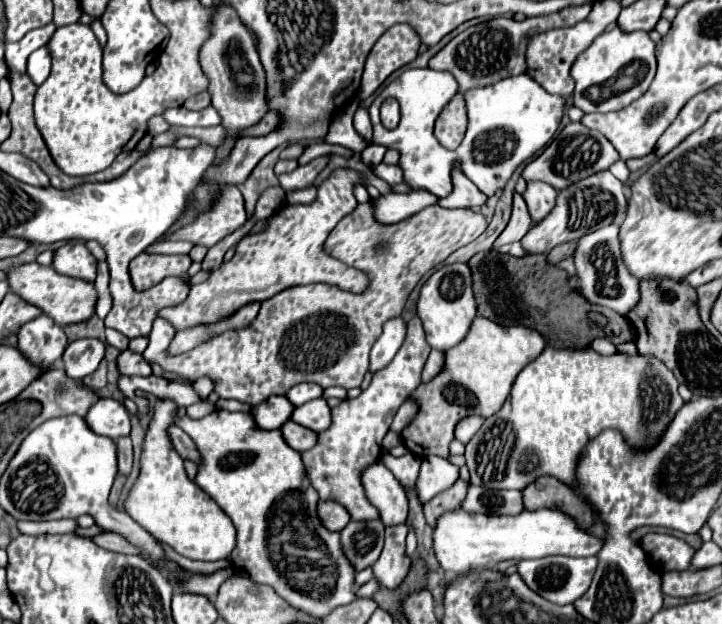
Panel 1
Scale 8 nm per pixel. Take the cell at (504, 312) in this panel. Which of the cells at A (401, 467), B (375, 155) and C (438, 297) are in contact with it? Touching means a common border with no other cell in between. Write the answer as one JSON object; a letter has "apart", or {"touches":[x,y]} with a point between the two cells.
{"A":"apart","B":"apart","C":{"touches":[472,288]}}

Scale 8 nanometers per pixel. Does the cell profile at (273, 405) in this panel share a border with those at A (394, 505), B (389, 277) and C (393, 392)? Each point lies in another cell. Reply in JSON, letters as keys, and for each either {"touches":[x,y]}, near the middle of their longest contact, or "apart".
{"A":"apart","B":{"touches":[269,397]},"C":"apart"}

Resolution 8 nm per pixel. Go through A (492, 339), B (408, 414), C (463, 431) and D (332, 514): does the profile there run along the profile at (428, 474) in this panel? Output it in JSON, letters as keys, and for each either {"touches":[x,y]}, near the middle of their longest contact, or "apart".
{"A":{"touches":[434,455]},"B":"apart","C":"apart","D":"apart"}

